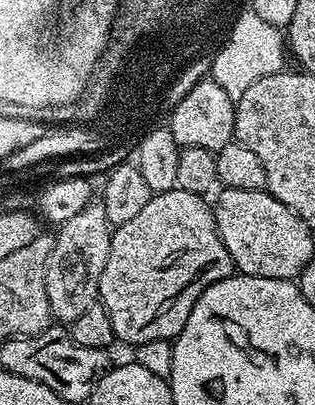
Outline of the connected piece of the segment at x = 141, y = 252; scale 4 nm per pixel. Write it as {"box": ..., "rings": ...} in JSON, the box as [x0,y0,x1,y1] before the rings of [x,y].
{"box":[98,189,223,345],"rings":[[[179,189],[159,191],[151,194],[148,205],[144,205],[132,221],[124,221],[124,225],[113,228],[108,262],[104,264],[104,273],[100,273],[98,302],[104,305],[108,321],[112,321],[115,340],[128,345],[130,335],[156,318],[166,304],[173,301],[176,293],[200,273],[205,263],[211,264],[214,255],[222,255],[223,247],[218,247],[220,233],[216,229],[214,212],[211,204],[205,201],[201,195]]]}

